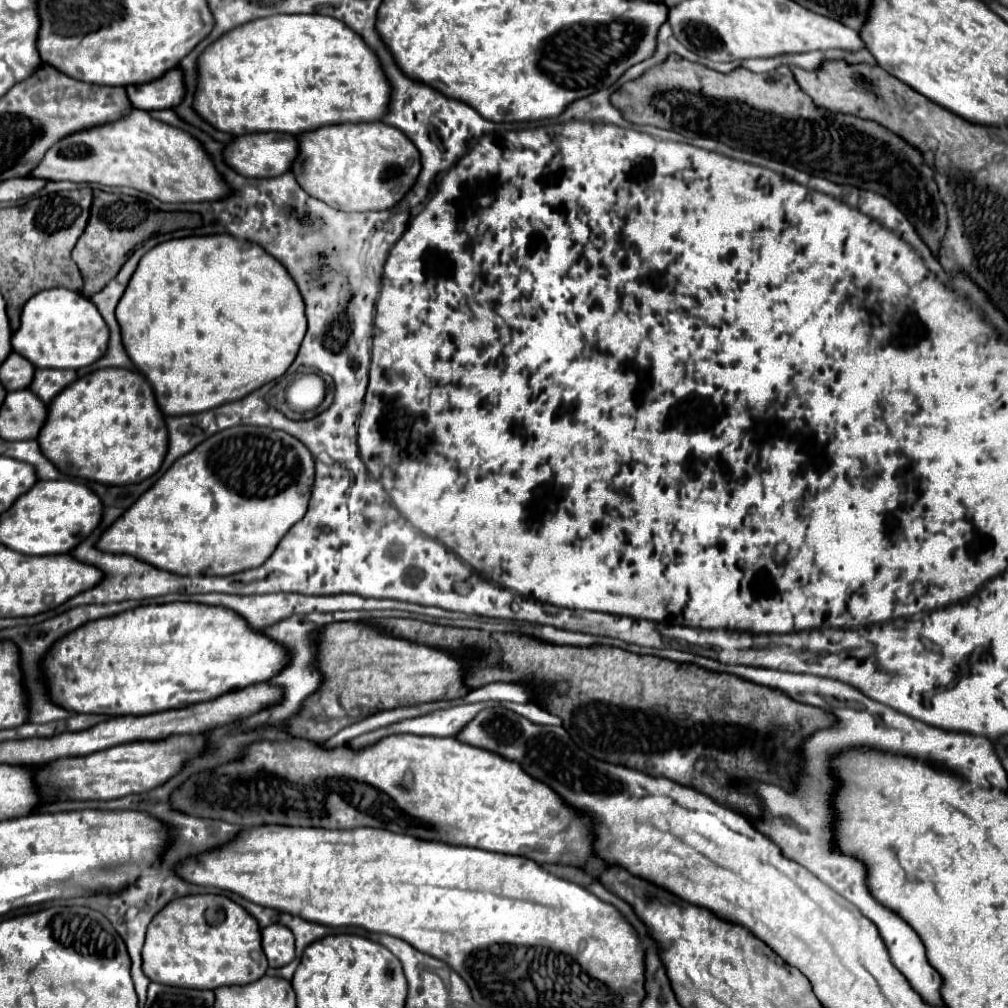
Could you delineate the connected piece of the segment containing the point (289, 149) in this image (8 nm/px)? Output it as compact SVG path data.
M255 133L235 137L225 149L225 161L245 177L277 177L291 171L299 157L299 137L279 133Z

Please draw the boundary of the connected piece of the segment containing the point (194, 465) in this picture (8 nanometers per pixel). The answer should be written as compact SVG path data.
M239 425L239 427L231 427L227 431L219 431L211 437L207 437L203 443L199 443L199 447L195 447L193 451L189 451L187 455L179 457L161 479L157 479L157 483L153 483L109 529L103 531L103 535L99 537L99 541L95 543L97 549L107 551L107 553L125 553L125 555L133 555L161 571L169 571L175 575L229 575L229 573L239 573L245 569L253 569L257 565L261 565L277 547L277 543L281 541L281 537L289 531L289 527L293 527L307 511L307 503L311 497L311 487L313 487L313 457L307 451L307 447L303 443L299 443L295 437L283 433L283 431L273 431L267 427L251 427L251 425Z

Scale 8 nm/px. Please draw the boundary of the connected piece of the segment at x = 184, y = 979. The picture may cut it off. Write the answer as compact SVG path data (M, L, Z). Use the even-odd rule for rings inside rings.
M189 895L165 905L149 923L143 947L143 973L163 985L217 989L223 985L247 985L261 979L267 971L267 957L261 949L259 923L237 903L223 895Z

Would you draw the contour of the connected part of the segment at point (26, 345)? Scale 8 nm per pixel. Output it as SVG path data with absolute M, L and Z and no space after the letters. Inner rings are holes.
M63 287L41 291L27 301L21 311L21 325L11 337L13 351L23 355L35 367L43 369L81 369L95 363L109 341L109 327L99 315L97 307L81 293Z

